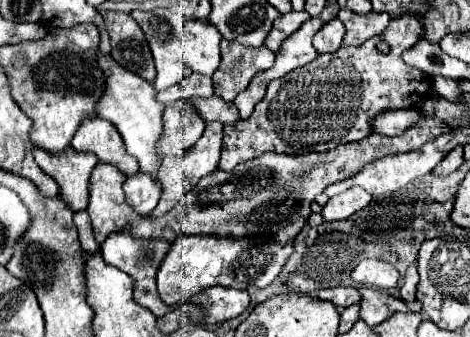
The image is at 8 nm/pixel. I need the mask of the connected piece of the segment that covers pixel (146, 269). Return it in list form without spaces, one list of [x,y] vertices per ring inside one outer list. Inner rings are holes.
[[[121,229],[119,233],[111,233],[105,243],[101,245],[101,253],[105,263],[125,271],[129,277],[133,277],[135,281],[135,301],[143,307],[147,307],[155,317],[163,317],[167,311],[171,311],[169,305],[165,305],[159,295],[157,295],[157,285],[155,285],[155,275],[159,265],[163,263],[167,251],[171,249],[171,243],[161,241],[161,239],[135,239],[129,229]]]

